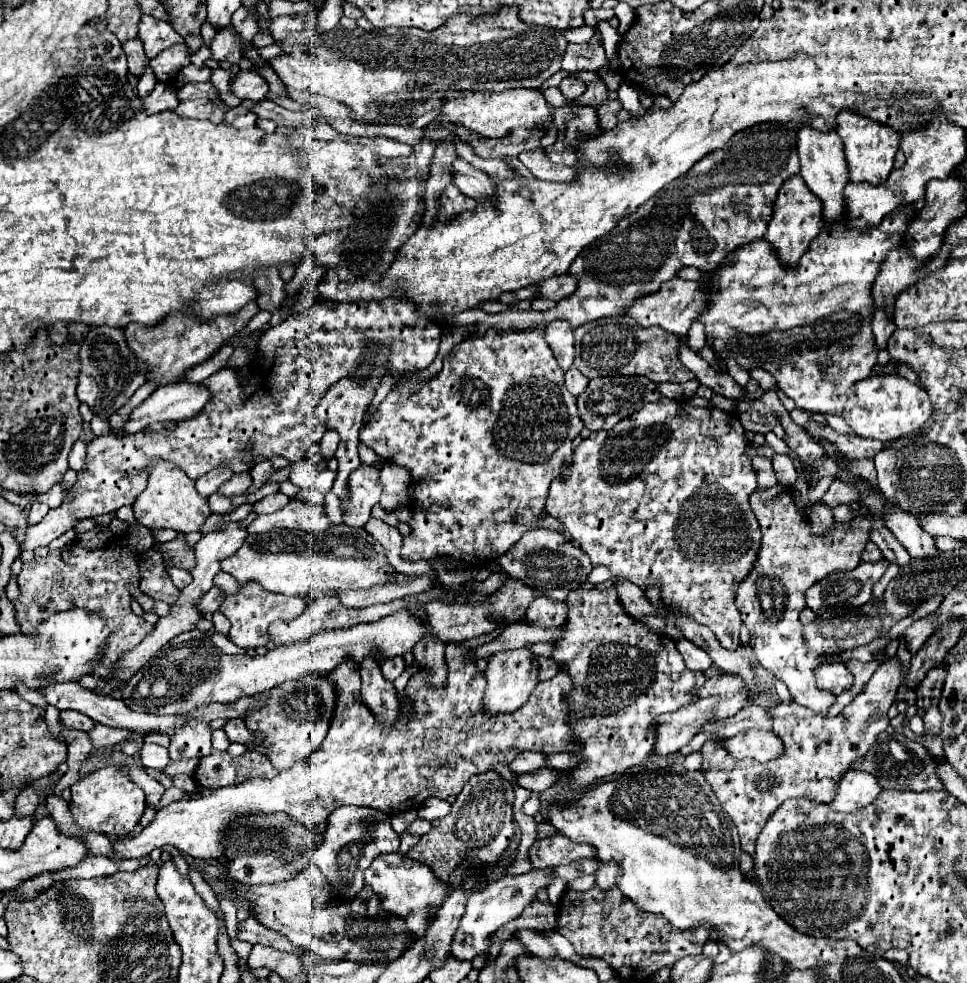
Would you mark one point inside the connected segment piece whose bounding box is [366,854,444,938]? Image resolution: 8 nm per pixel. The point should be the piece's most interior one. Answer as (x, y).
(408, 889)

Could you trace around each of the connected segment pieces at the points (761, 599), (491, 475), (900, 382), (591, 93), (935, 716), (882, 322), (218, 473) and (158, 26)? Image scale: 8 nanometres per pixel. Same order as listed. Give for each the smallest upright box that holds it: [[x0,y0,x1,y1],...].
[[736,484,870,714],[360,330,582,566],[844,374,934,442],[574,80,608,108],[924,708,942,736],[872,310,894,350],[196,468,234,498],[138,16,182,58]]

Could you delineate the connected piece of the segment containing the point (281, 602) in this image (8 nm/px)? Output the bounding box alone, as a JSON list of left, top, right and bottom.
[220,582,306,648]

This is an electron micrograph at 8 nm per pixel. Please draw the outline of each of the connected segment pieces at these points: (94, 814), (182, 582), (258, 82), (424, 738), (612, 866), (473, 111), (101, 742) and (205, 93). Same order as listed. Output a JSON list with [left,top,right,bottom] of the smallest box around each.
[[70,766,146,836],[168,568,192,590],[232,70,268,100],[112,642,572,860],[594,862,620,890],[442,90,552,138],[88,724,138,752],[176,82,218,100]]

